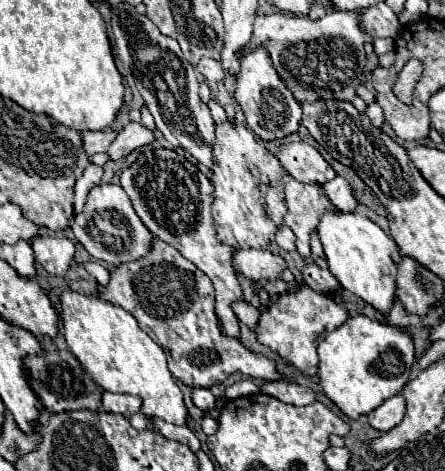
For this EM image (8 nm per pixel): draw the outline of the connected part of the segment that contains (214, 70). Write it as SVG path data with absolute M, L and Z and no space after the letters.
M203 57L199 61L197 71L205 77L205 81L223 81L223 77L225 77L225 73L221 69L221 63L215 61L215 59L207 59L207 57Z

